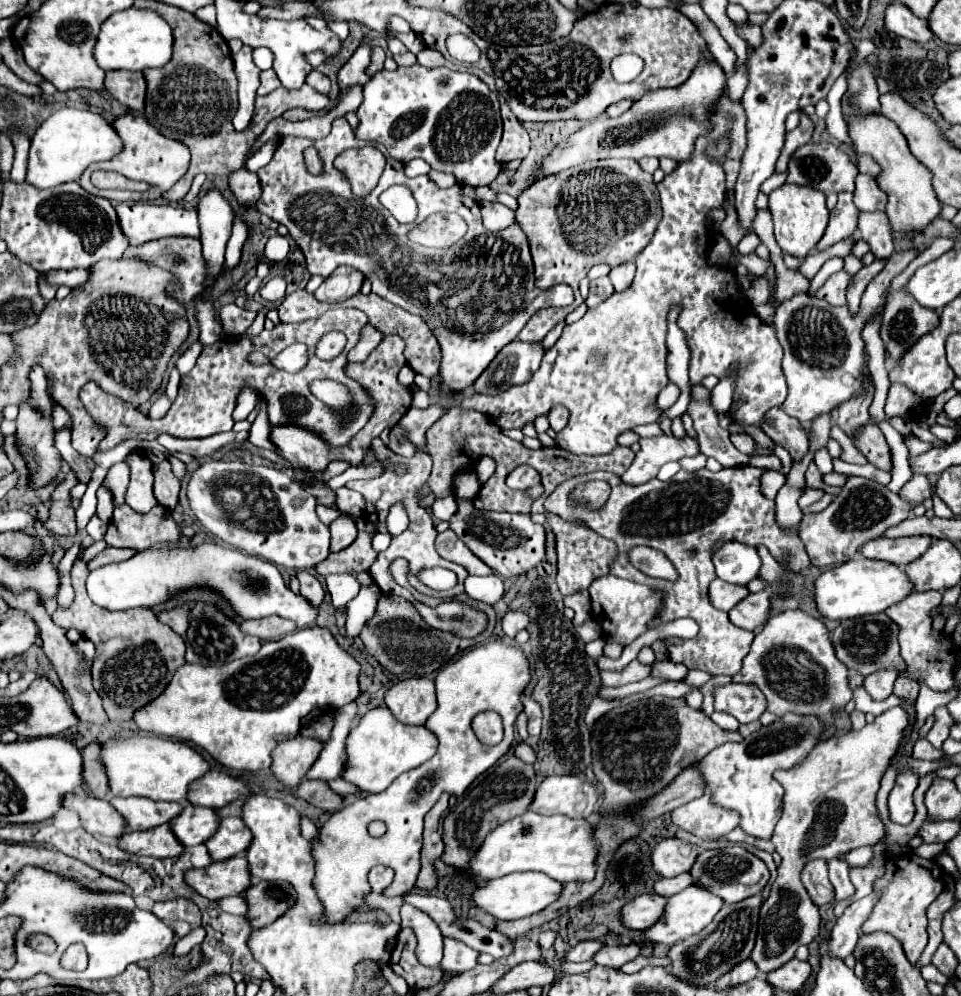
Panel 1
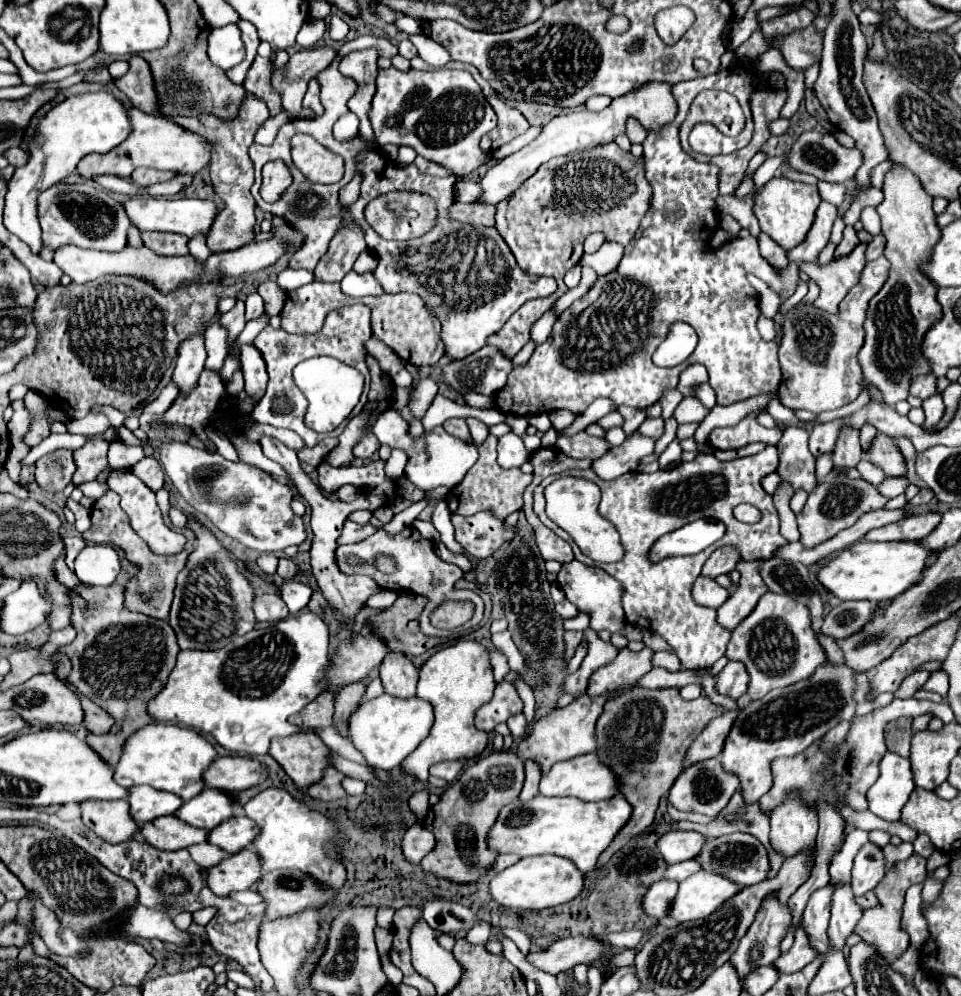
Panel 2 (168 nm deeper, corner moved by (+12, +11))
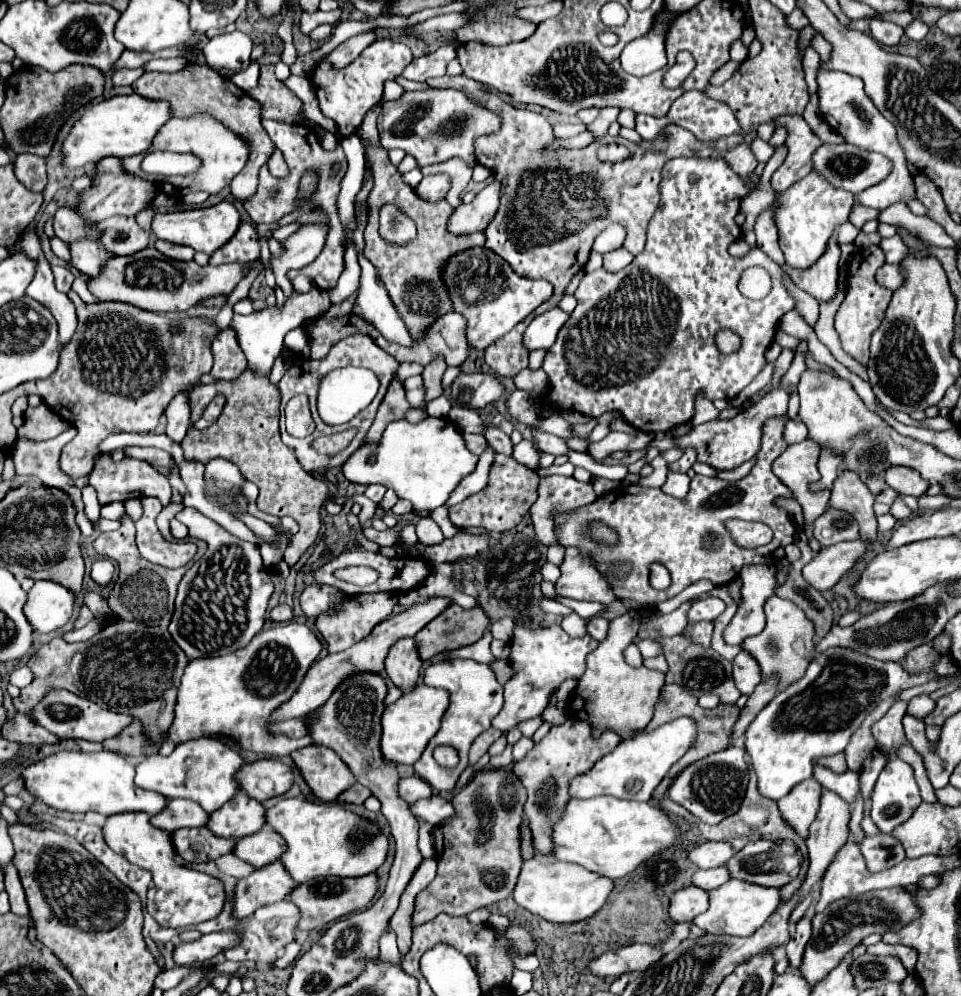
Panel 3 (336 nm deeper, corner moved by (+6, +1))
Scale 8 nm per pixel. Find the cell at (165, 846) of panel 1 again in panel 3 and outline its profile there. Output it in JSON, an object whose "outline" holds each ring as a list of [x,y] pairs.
{"outline":[[[180,828],[174,834],[174,848],[176,854],[194,864],[194,862],[210,862],[224,854],[230,854],[236,846],[236,840],[226,840],[210,834],[210,830],[204,828]]]}

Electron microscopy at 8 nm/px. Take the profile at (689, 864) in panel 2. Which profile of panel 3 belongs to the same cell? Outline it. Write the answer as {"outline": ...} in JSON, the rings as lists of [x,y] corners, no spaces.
{"outline":[[[718,866],[718,868],[710,868],[710,870],[696,870],[696,874],[694,874],[694,884],[704,890],[714,890],[714,888],[726,884],[728,880],[730,880],[730,872],[726,870],[726,866]]]}

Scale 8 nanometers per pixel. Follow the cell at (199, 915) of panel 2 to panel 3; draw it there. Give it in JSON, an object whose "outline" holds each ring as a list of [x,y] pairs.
{"outline":[[[272,862],[264,868],[258,868],[248,878],[242,878],[236,886],[234,896],[234,914],[246,918],[254,914],[256,908],[286,900],[296,882],[290,878],[282,862]]]}

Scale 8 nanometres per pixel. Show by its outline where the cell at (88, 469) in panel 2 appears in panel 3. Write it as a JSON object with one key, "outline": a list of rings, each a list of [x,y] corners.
{"outline":[[[98,456],[94,462],[94,468],[88,476],[88,482],[96,488],[100,506],[110,504],[110,502],[124,502],[128,498],[146,498],[146,496],[154,496],[162,502],[162,506],[166,506],[170,502],[170,496],[172,496],[168,478],[162,476],[148,462],[134,460],[134,458],[124,458],[120,462],[114,462],[110,456]]]}

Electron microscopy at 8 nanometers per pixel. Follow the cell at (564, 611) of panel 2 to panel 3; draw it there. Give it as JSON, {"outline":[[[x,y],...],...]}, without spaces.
{"outline":[[[544,600],[544,602],[540,604],[540,610],[544,610],[546,614],[560,614],[560,616],[566,616],[566,614],[572,612],[570,608],[566,608],[566,606],[562,606],[562,604],[554,602],[554,600]]]}

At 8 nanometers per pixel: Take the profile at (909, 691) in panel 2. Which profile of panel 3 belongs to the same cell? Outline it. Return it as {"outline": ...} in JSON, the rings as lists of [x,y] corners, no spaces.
{"outline":[[[896,702],[882,720],[878,720],[872,726],[874,738],[882,744],[882,748],[886,750],[886,754],[890,758],[896,756],[896,750],[904,744],[908,744],[904,730],[902,730],[902,716],[906,712],[906,702]]]}

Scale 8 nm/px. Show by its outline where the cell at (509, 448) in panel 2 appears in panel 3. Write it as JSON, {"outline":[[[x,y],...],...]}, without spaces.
{"outline":[[[486,424],[486,434],[484,434],[488,446],[494,450],[494,452],[500,452],[500,454],[506,454],[506,456],[512,456],[512,442],[510,438],[494,424]]]}

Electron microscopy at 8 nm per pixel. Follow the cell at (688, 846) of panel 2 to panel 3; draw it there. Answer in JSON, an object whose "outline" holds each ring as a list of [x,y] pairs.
{"outline":[[[704,842],[690,852],[690,860],[698,868],[716,868],[724,866],[734,854],[736,850],[730,846],[730,842]]]}

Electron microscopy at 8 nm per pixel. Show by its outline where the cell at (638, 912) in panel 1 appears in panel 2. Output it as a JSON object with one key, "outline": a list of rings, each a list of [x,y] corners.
{"outline":[[[660,880],[648,888],[648,894],[642,896],[642,910],[652,918],[664,918],[672,898],[676,896],[678,884],[670,880]]]}

